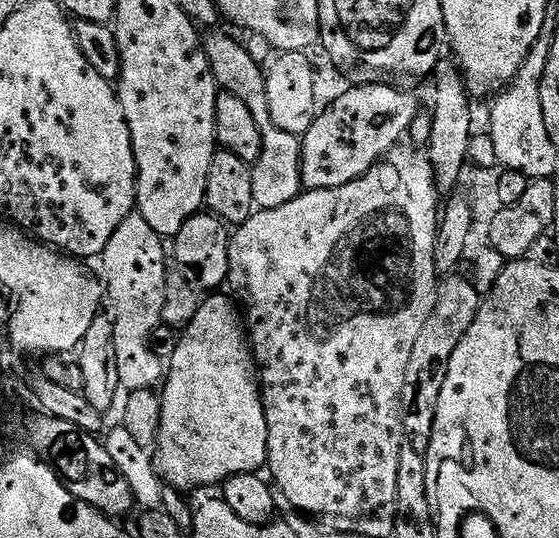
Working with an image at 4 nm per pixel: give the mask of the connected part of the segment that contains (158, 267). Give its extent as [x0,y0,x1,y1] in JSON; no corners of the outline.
[101,214,169,393]

